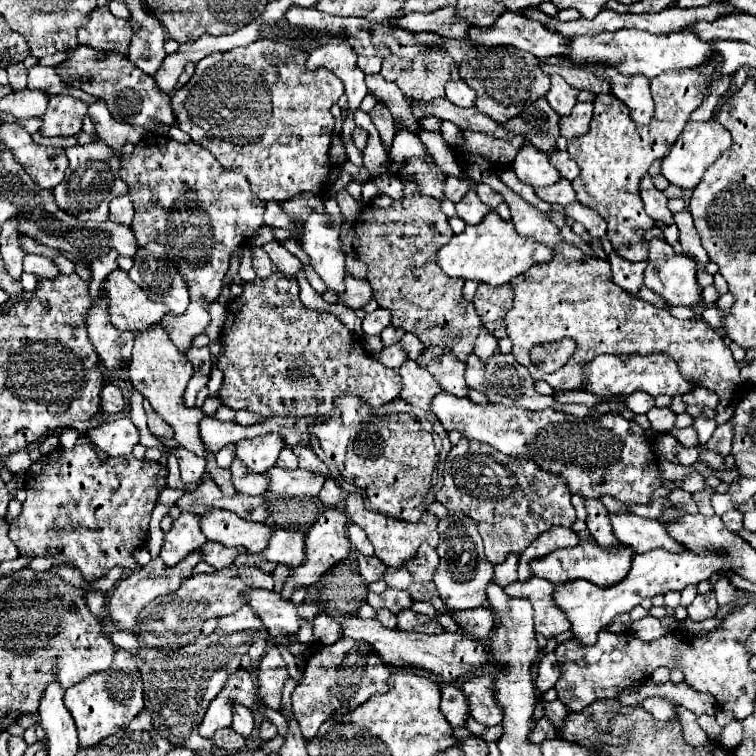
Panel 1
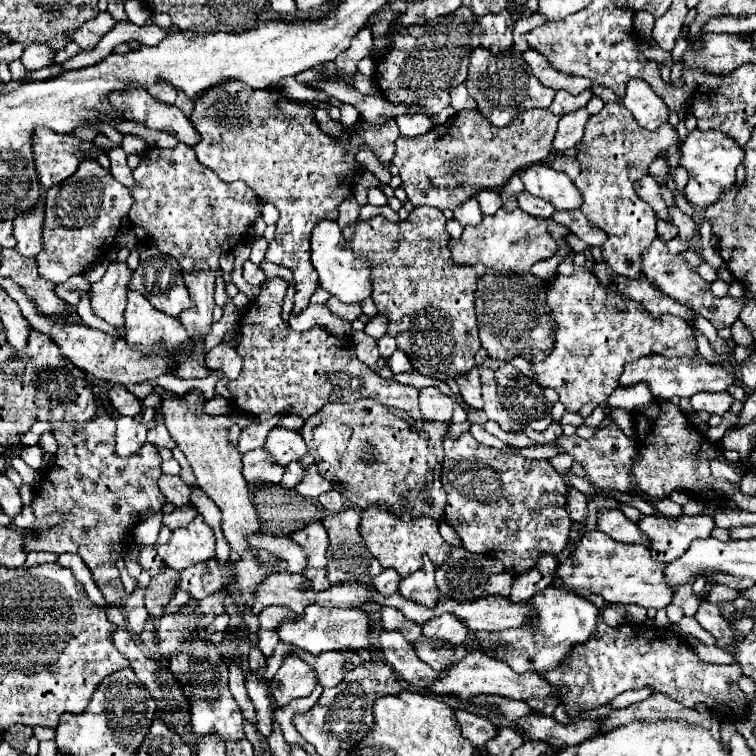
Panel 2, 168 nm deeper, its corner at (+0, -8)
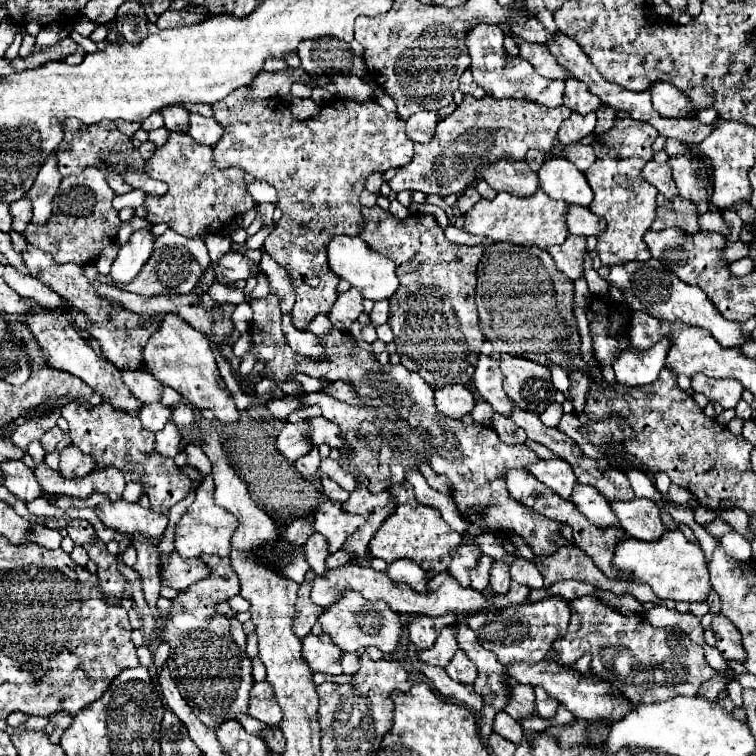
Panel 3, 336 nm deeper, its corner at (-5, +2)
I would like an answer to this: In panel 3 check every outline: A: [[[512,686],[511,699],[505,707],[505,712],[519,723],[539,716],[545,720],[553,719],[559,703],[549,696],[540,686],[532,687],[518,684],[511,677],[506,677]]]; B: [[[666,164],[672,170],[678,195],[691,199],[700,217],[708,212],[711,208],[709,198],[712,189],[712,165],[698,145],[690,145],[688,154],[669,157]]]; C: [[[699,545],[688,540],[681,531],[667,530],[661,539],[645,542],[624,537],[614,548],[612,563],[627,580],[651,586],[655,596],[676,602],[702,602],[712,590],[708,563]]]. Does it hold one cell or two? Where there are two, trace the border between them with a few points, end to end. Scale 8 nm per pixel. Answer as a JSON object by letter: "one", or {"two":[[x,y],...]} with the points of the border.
{"A":{"two":[[534,687],[533,699],[536,715]]},"B":"one","C":"one"}

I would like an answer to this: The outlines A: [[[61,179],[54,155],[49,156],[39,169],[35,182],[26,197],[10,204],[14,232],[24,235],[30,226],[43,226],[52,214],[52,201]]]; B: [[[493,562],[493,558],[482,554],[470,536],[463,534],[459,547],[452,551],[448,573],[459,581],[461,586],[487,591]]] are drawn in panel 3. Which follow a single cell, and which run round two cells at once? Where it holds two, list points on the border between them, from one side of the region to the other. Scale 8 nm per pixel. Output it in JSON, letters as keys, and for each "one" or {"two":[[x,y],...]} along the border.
{"A":{"two":[[26,196],[31,204],[31,225]]},"B":{"two":[[482,554],[477,559],[477,564],[469,571],[470,586]]}}

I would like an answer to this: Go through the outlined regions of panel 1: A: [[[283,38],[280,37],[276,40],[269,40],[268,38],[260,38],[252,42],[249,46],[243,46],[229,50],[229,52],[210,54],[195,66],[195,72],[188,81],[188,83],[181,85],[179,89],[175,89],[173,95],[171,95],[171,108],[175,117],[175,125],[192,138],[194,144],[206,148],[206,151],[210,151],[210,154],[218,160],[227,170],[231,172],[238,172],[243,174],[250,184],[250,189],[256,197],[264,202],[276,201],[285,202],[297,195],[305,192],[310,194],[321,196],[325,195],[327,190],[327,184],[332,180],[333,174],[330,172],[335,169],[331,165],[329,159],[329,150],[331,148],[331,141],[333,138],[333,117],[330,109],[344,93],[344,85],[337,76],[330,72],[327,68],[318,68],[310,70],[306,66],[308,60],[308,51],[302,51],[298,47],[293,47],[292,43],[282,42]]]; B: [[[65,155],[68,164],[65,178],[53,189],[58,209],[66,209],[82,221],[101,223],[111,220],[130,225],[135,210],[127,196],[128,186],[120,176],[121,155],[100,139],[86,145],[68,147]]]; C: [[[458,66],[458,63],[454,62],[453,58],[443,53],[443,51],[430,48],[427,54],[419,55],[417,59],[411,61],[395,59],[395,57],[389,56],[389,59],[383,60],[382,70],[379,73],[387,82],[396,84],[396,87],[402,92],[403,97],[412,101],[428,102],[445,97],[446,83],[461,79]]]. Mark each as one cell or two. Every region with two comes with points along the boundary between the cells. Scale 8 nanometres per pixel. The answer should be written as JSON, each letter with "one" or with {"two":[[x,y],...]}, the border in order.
{"A":"one","B":{"two":[[126,195],[116,196],[109,202],[109,219]]},"C":"one"}

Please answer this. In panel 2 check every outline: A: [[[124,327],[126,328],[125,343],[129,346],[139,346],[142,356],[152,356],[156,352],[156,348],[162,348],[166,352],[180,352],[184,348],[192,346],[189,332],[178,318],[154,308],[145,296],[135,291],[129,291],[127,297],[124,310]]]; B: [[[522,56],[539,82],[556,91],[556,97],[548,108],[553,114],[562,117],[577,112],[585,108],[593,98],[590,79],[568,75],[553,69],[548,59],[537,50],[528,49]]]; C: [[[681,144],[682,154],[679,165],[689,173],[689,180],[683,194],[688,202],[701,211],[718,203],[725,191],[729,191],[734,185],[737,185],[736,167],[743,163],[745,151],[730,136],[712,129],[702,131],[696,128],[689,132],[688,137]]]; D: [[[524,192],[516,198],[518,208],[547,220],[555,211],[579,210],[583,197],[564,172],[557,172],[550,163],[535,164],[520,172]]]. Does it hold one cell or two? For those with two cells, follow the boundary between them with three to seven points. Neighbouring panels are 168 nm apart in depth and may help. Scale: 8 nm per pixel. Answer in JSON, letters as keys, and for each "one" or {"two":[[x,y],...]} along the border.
{"A":"one","B":{"two":[[589,90],[584,89],[577,94],[564,90],[556,91]]},"C":"one","D":{"two":[[525,188],[530,194],[544,199],[555,210]]}}

